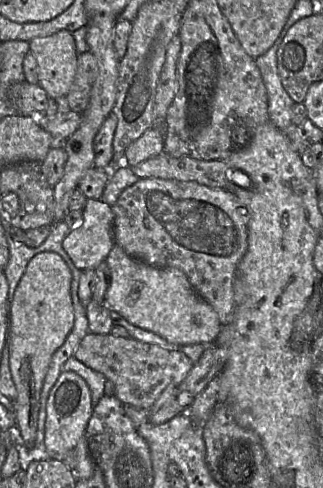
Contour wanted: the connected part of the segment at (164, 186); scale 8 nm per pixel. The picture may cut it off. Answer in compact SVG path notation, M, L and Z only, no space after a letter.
M139 179L122 191L111 207L114 215L114 239L124 252L137 260L158 268L177 268L189 280L195 292L211 305L221 325L234 319L233 284L238 264L248 246L249 212L229 190L214 189L194 181Z

